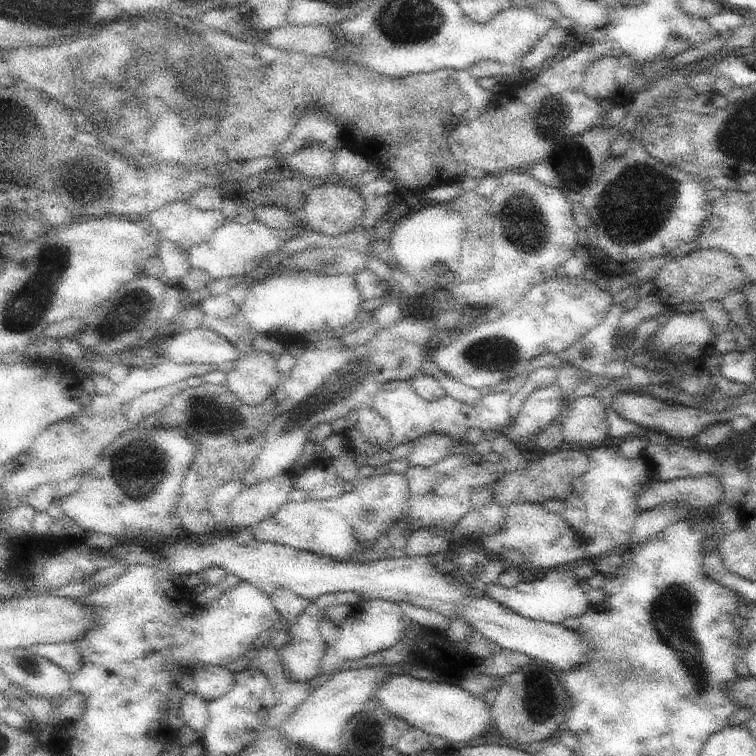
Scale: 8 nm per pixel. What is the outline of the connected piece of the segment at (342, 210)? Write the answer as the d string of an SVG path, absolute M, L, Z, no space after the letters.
M331 183L307 190L306 194L303 221L307 228L320 235L333 236L334 238L361 232L360 224L362 224L364 212L367 211L367 204L357 188Z

